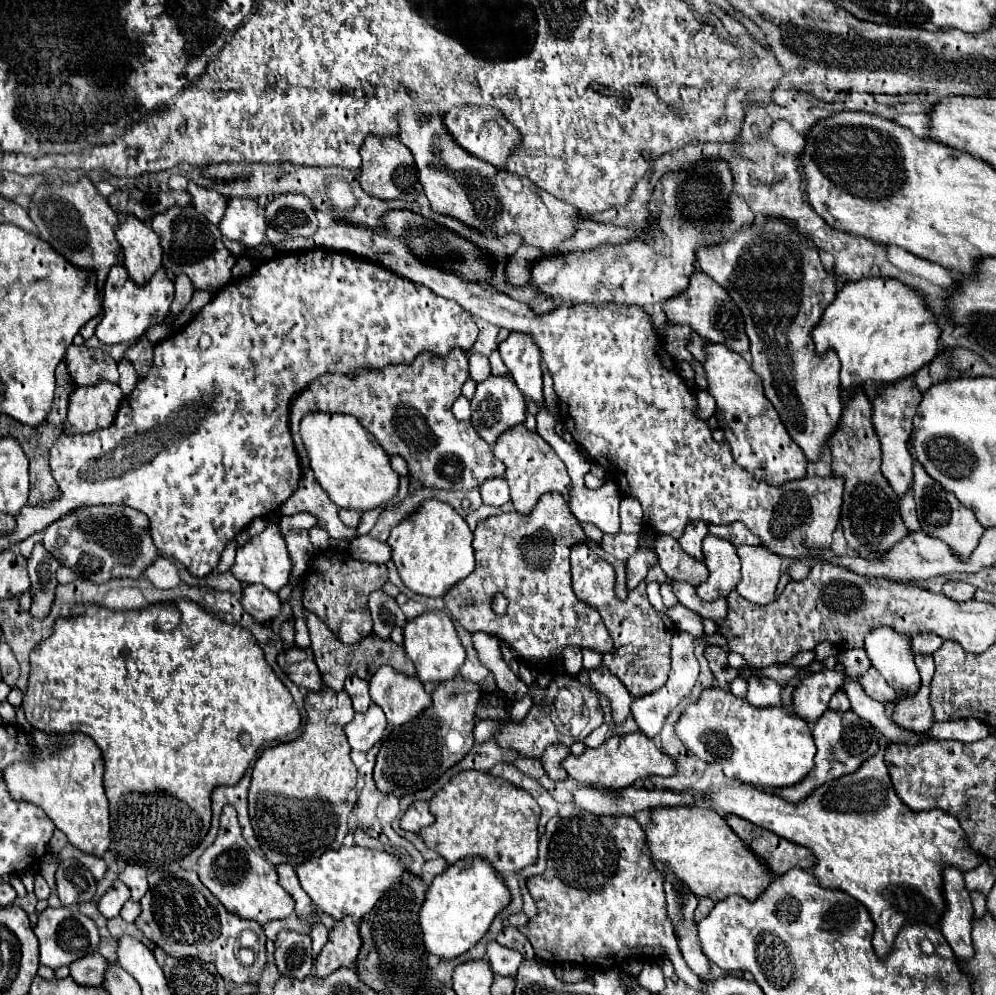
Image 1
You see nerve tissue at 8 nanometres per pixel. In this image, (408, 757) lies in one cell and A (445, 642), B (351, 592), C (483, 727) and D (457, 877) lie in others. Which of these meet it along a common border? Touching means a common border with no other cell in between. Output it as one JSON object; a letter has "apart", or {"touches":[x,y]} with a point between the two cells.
{"A":{"touches":[447,679]},"B":"apart","C":{"touches":[473,731]},"D":"apart"}

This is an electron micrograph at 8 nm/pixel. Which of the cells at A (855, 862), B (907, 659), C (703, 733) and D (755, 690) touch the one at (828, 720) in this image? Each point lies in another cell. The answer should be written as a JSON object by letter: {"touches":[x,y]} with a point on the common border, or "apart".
{"A":{"touches":[820,784]},"B":"apart","C":{"touches":[809,771]},"D":"apart"}

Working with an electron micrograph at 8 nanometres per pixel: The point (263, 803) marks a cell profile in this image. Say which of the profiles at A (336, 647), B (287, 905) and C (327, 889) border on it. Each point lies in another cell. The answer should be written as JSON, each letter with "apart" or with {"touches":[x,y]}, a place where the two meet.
{"A":{"touches":[334,688]},"B":{"touches":[269,861]},"C":{"touches":[318,855]}}

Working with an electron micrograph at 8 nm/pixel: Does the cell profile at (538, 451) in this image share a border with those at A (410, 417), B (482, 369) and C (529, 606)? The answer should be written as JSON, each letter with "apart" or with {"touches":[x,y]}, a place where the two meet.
{"A":{"touches":[499,460]},"B":"apart","C":{"touches":[539,499]}}

